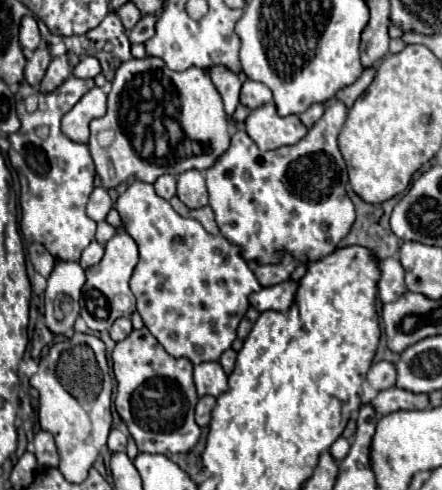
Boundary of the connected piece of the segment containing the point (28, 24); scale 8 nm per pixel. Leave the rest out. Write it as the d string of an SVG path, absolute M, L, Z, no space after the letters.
M24 17L20 25L20 45L34 51L42 43L42 35L34 17Z

